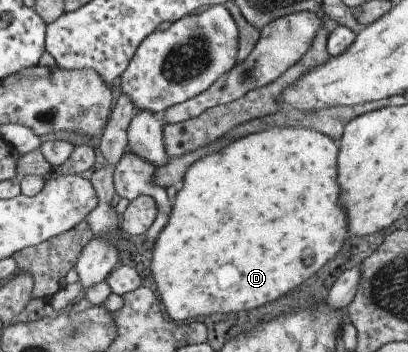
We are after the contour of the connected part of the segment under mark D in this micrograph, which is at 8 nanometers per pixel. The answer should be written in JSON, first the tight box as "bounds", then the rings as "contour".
{"bounds":[149,124,347,322],"contour":[[[284,124],[235,139],[222,150],[205,155],[188,166],[183,177],[179,177],[179,181],[176,183],[177,192],[169,218],[158,232],[149,251],[150,274],[156,284],[158,297],[164,305],[164,311],[171,320],[184,322],[208,314],[222,315],[223,313],[230,313],[230,311],[232,313],[234,311],[246,311],[246,309],[264,305],[268,301],[278,299],[280,295],[290,291],[290,287],[296,287],[298,283],[302,283],[307,277],[318,272],[320,266],[323,266],[331,257],[338,256],[343,241],[346,240],[347,218],[343,208],[339,205],[340,191],[336,181],[337,146],[338,142],[334,142],[330,137],[315,131],[313,128]]]}

